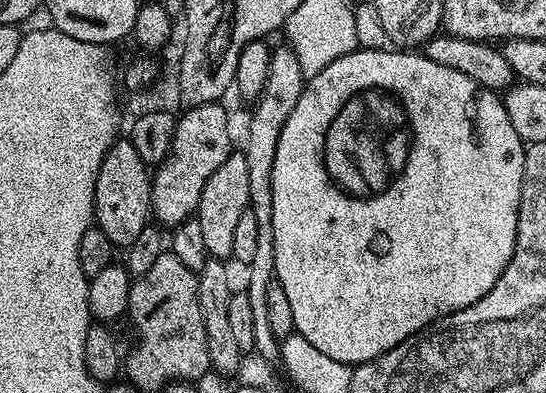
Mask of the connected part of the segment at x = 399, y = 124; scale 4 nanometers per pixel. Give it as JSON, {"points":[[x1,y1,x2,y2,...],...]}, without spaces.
{"points":[[363,48,330,62,330,66,326,66,326,70,322,70,322,74,311,77,305,83,301,97,298,98,289,117,286,118,285,125,282,126,272,174,275,279,282,286,282,290,286,290,286,299,290,302,290,311,294,314,295,335,306,338,306,342,310,342,310,346,322,350,322,354,334,358,334,362,342,362,349,366,365,364,394,350,394,346,398,346,408,336,413,336,415,332,421,332,423,328,430,326,435,320,442,319,443,316,449,316,458,310,466,310,466,306,474,306,474,302,478,302,478,298,482,298,486,294,490,294,490,290,494,290,494,282,498,282,498,278,502,278,502,274,514,254,516,231,518,230,518,206,520,205,522,174,524,173,524,149,526,147,524,141,518,138,514,126,510,126,510,118,504,109,503,99,493,89,478,86,478,82,474,82,474,78,466,78,466,74,458,74,458,70,450,70,450,66,438,66,438,62,430,62,428,56,416,50,379,52,376,48]]}

